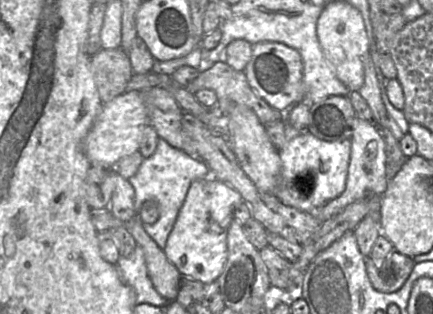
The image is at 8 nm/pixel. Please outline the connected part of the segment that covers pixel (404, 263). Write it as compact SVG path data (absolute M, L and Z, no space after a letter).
M395 250L384 259L366 257L367 274L373 287L383 293L400 290L416 264L413 258Z

